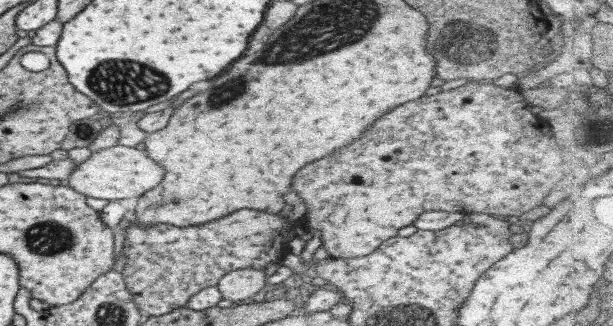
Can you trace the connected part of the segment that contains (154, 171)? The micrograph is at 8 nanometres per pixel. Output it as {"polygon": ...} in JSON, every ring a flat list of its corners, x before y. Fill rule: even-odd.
{"polygon":[[115,145,108,149,92,150,91,156,71,170,68,186,85,197,105,199,108,202,128,197,139,197,153,189,163,177,164,171,144,151]]}

